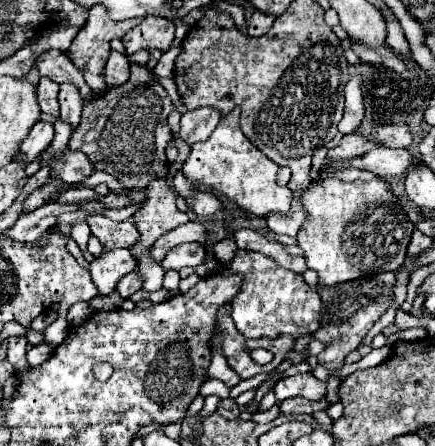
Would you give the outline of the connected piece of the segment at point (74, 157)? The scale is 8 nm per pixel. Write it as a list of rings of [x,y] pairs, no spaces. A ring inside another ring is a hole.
[[[45,150],[41,154],[41,164],[51,164],[53,168],[51,178],[63,180],[65,184],[79,184],[95,170],[83,152],[73,152],[73,150],[61,156],[61,160],[49,160],[49,150]]]

